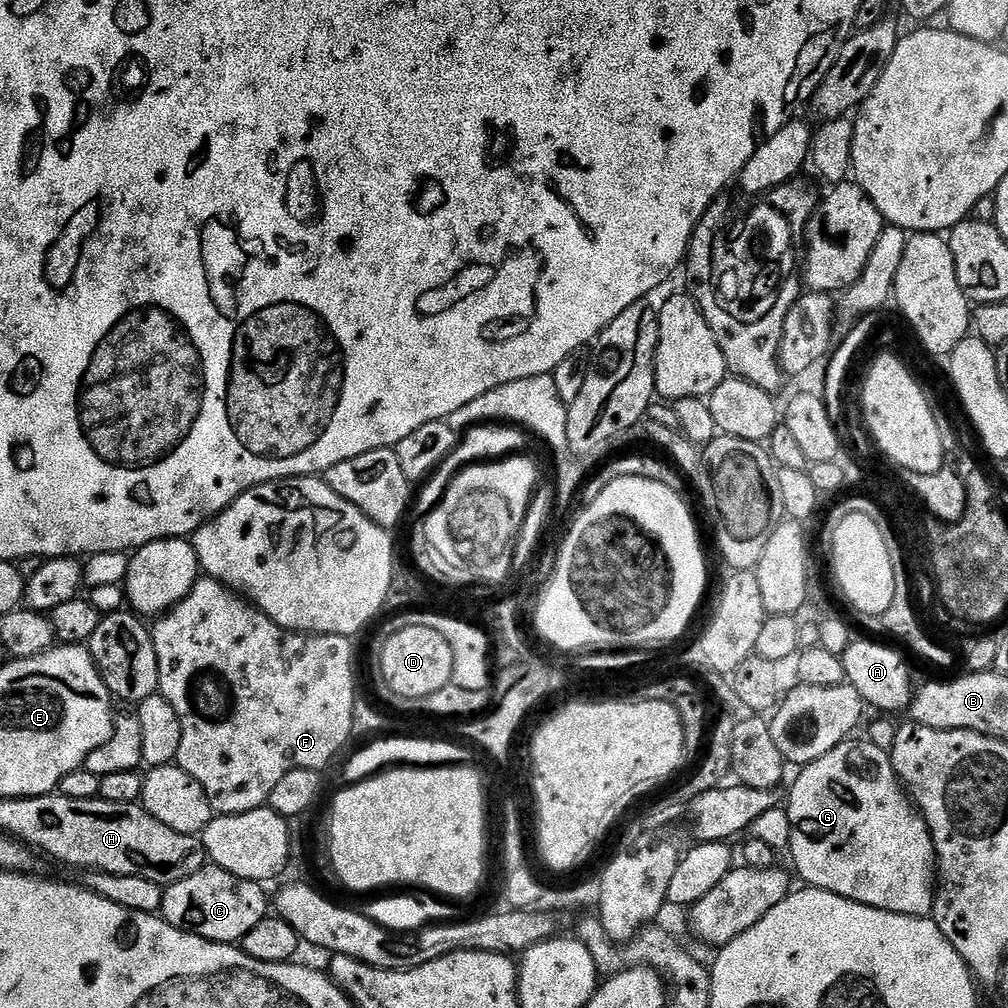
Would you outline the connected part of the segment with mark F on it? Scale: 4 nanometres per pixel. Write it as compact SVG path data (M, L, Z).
M211 578L197 580L190 594L186 594L182 602L178 602L159 617L151 625L150 631L154 642L154 654L158 654L159 695L164 696L166 702L170 702L170 706L174 706L178 722L182 722L182 746L178 746L175 763L182 770L186 770L186 774L190 774L194 782L199 782L202 790L206 790L206 798L210 798L213 813L233 816L265 807L270 794L274 794L274 786L278 786L278 781L286 778L290 770L295 768L324 770L324 767L343 750L344 743L353 739L352 723L358 691L356 691L356 672L352 669L353 641L349 637L289 632L287 628L274 623L265 612L260 611L243 595L233 592L219 580Z

